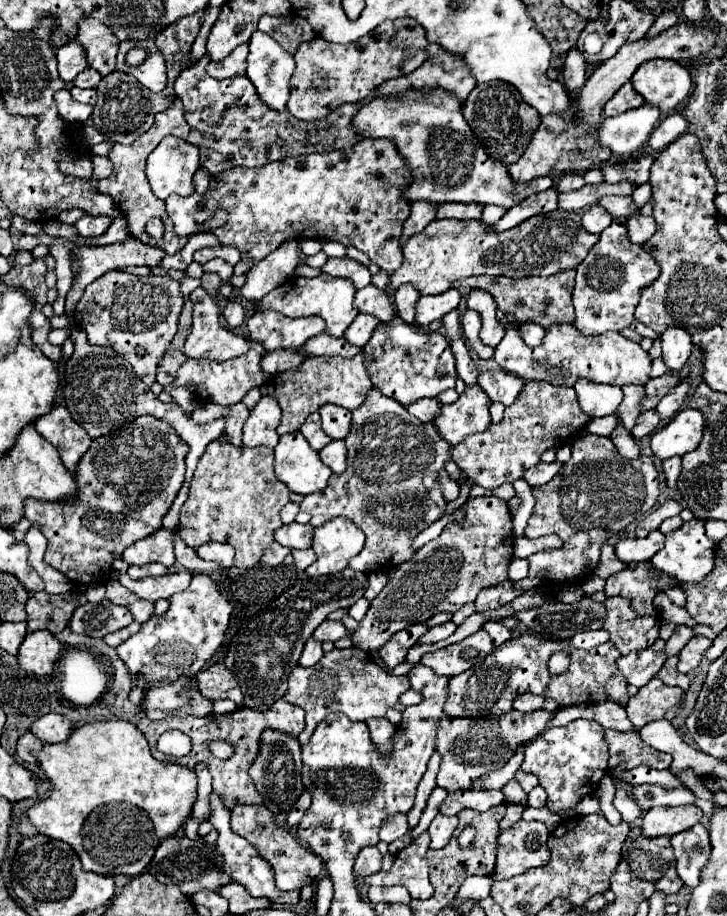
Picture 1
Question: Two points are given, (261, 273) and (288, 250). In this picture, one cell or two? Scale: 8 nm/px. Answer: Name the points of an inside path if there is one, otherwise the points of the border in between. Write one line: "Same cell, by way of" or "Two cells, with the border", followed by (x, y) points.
Same cell, by way of (277, 263)

